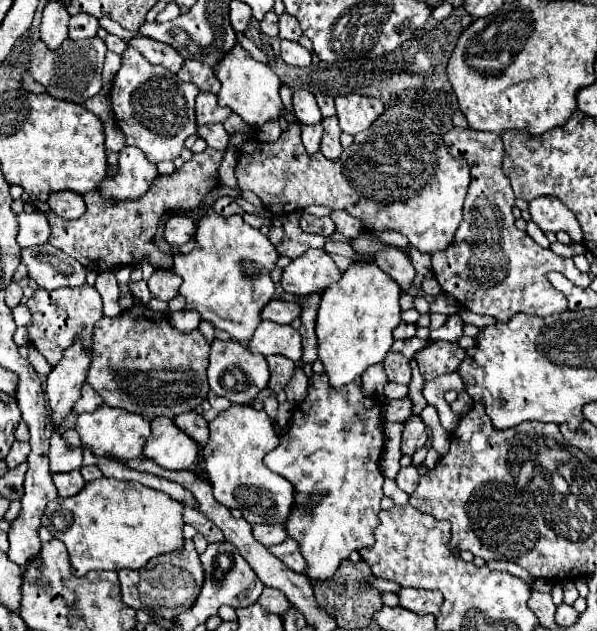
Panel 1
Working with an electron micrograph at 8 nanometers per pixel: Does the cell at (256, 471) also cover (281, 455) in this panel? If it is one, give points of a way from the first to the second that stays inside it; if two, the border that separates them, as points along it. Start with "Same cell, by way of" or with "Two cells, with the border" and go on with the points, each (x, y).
Two cells, with the border (280, 438), (279, 445), (266, 454), (264, 462), (271, 471), (283, 476), (294, 487), (294, 504), (291, 505), (290, 515)

